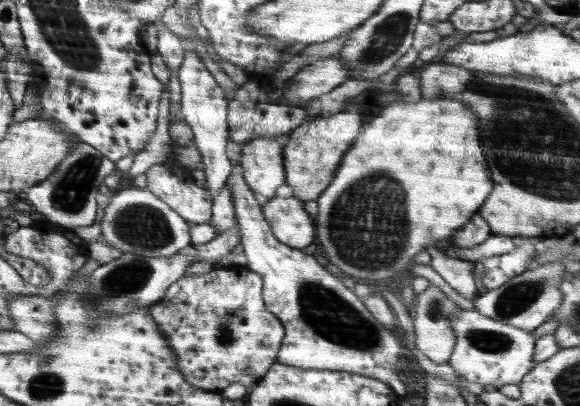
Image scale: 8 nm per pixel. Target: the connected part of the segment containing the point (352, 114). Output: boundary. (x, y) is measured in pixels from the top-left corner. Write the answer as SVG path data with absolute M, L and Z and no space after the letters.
M350 104L346 110L326 116L315 116L291 132L286 149L287 182L293 187L293 196L301 202L316 201L335 179L348 148L362 132L360 108Z

